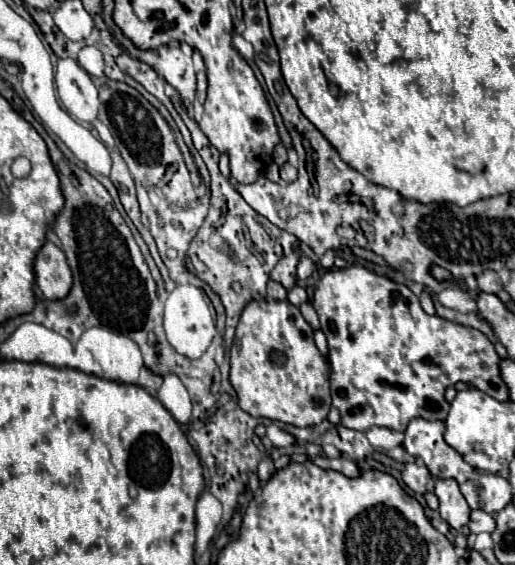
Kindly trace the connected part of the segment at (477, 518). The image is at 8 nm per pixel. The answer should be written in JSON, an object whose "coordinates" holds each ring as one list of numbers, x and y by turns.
{"coordinates":[[473,510,471,512,471,522,469,522,471,534,481,534,481,532,493,532,495,530,495,520,491,514,483,510]]}

